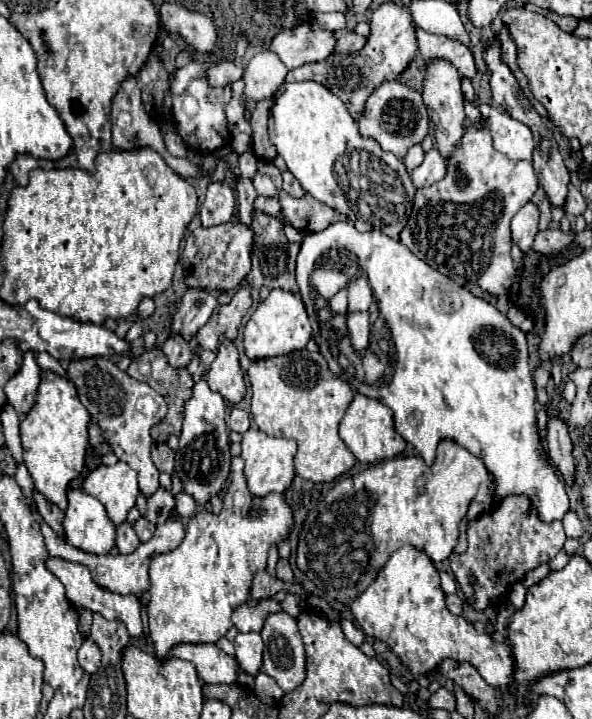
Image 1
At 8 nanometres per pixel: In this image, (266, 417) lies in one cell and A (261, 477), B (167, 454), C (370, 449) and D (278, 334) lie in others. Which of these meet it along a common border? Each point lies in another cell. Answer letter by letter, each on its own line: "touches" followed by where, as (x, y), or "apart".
A: touches (281, 436)
B: apart
C: touches (338, 430)
D: touches (278, 355)

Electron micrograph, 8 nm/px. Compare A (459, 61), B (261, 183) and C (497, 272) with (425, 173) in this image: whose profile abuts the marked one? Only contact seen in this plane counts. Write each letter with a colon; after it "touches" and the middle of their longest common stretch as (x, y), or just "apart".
A: apart
B: apart
C: touches (437, 181)

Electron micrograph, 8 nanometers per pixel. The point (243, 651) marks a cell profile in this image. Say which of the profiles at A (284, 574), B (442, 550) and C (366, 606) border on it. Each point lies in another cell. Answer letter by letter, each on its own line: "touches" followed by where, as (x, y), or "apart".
A: apart
B: apart
C: apart

